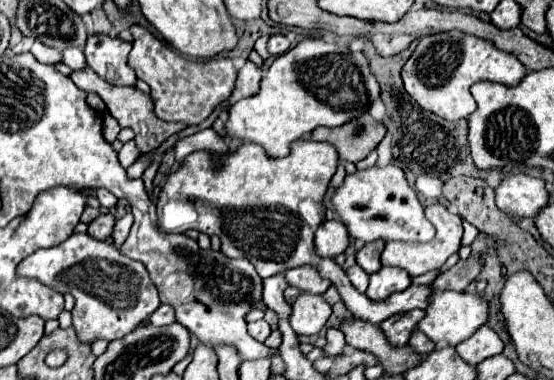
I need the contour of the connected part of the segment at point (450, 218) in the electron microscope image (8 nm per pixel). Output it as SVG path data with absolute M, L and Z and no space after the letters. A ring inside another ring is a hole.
M435 204L435 206L425 208L425 214L433 222L433 226L437 228L435 238L431 242L427 242L427 244L399 244L399 242L389 242L385 246L385 250L383 250L383 254L381 254L381 264L383 266L397 266L397 268L407 270L411 276L421 276L421 274L425 274L429 270L439 270L445 264L445 260L459 250L461 236L463 236L461 216L449 212L441 204Z

